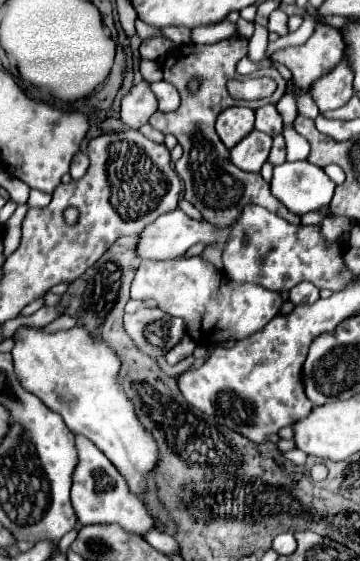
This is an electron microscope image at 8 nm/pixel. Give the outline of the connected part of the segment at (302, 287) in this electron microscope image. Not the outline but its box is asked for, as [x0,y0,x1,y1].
[290,283,320,305]

